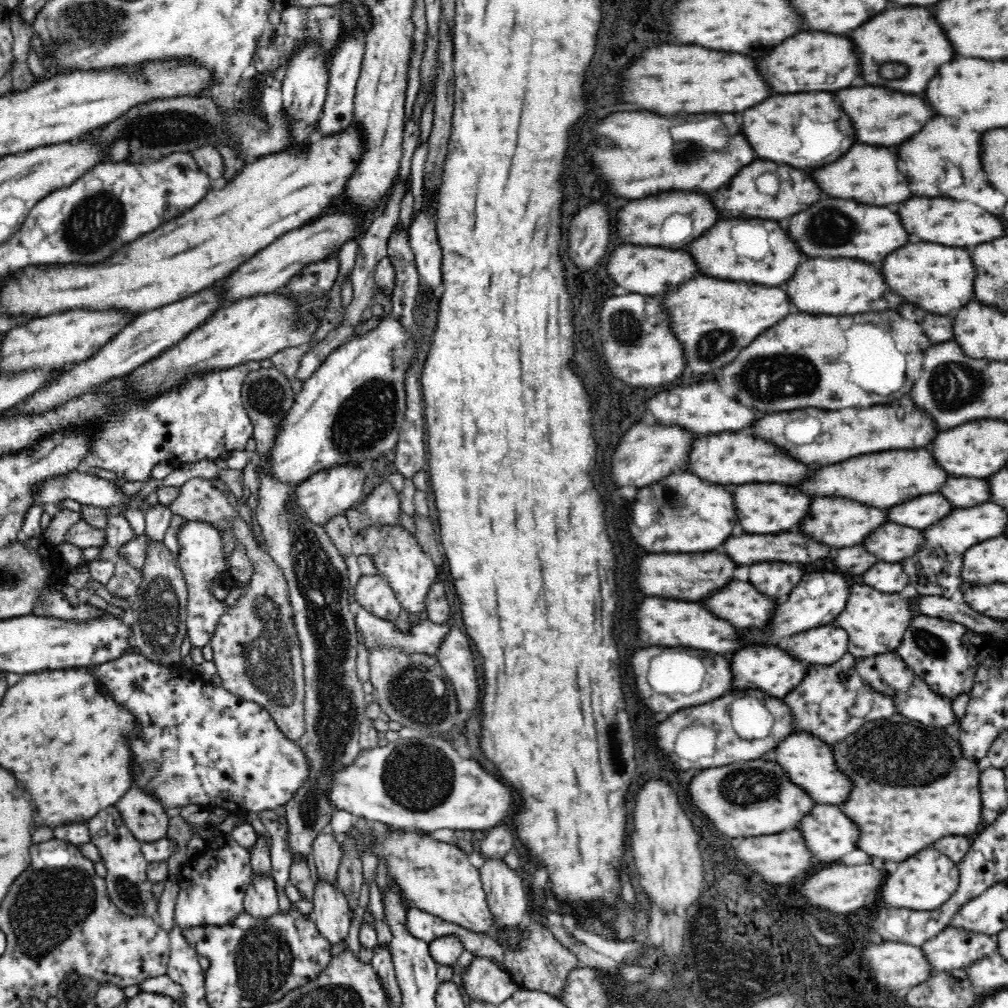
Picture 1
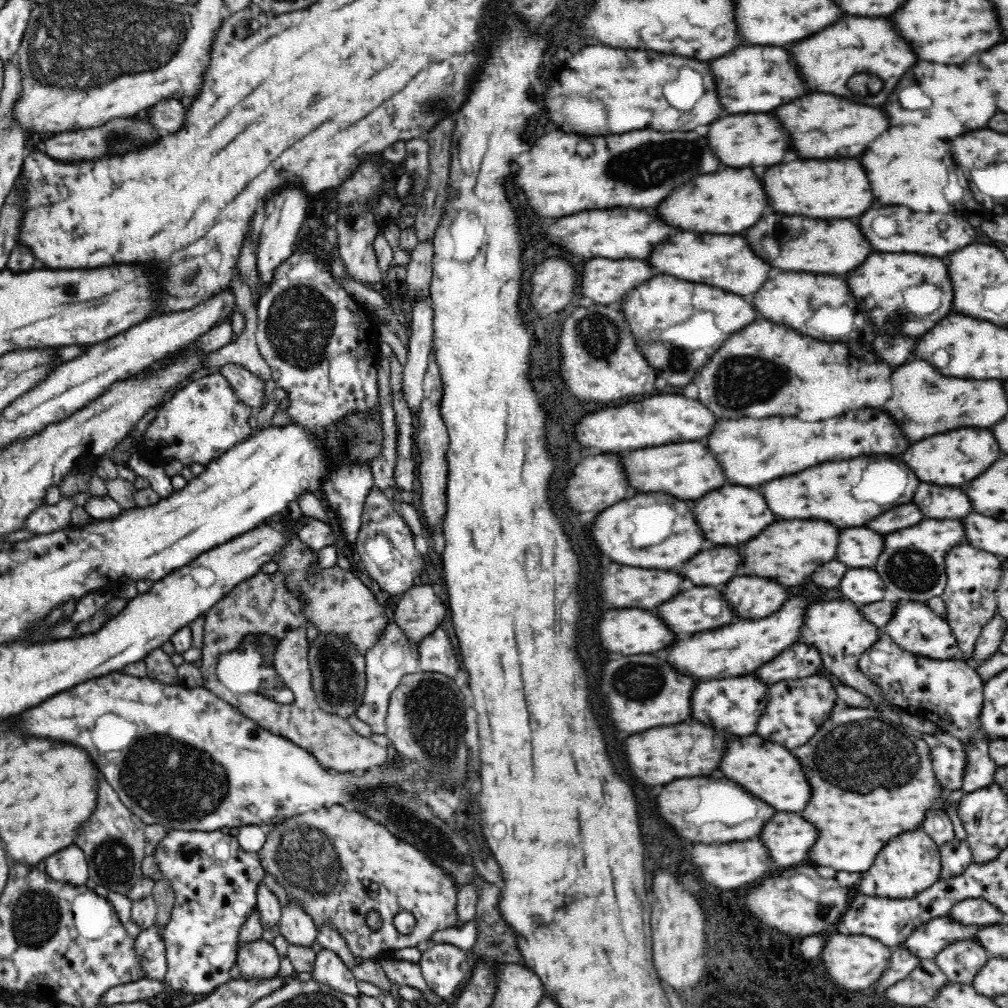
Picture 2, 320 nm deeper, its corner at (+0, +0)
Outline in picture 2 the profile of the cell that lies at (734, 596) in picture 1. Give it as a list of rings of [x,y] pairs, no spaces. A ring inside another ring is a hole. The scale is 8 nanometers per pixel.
[[[694,586],[692,590],[678,594],[674,600],[658,606],[656,612],[660,612],[660,620],[664,620],[664,624],[668,624],[668,628],[674,634],[712,630],[716,626],[728,624],[734,618],[734,612],[730,610],[730,606],[724,602],[722,594],[714,586]],[[706,598],[710,598],[708,608],[712,612],[716,608],[720,610],[716,616],[704,610]]]

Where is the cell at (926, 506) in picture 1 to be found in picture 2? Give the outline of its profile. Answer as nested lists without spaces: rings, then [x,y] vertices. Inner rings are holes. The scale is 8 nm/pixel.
[[[902,504],[902,506],[894,506],[892,510],[880,514],[878,518],[870,520],[866,524],[866,528],[872,528],[874,532],[880,532],[880,534],[888,534],[888,532],[896,532],[900,528],[918,524],[922,518],[924,516],[920,514],[920,510],[914,504]]]

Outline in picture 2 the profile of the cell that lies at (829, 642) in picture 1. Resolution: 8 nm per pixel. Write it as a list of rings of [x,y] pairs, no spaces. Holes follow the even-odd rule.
[[[804,643],[791,644],[772,659],[772,662],[756,670],[758,680],[767,685],[783,680],[796,680],[820,673],[821,662],[818,649]]]

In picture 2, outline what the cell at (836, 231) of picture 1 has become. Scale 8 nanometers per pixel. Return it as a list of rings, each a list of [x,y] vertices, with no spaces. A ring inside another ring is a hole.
[[[770,214],[764,218],[764,226],[758,230],[752,226],[746,230],[744,238],[748,244],[758,248],[760,236],[770,234],[770,236],[790,236],[800,230],[806,230],[806,234],[794,242],[788,242],[782,246],[782,254],[776,262],[772,262],[776,268],[784,272],[816,272],[816,274],[846,274],[860,266],[868,254],[872,252],[870,244],[862,236],[860,228],[850,222],[850,220],[812,220],[812,218],[802,218],[802,216],[780,216],[780,214]]]

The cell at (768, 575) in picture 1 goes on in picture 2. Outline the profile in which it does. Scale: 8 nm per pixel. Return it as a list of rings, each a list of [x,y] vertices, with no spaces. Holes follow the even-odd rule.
[[[754,576],[732,578],[728,586],[722,590],[722,594],[738,616],[754,619],[763,619],[774,614],[788,598],[784,586]]]

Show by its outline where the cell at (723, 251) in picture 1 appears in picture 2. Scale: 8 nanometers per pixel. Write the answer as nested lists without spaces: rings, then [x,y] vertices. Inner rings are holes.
[[[678,232],[670,240],[664,240],[664,244],[652,252],[648,262],[662,274],[670,274],[688,282],[702,282],[712,286],[718,284],[718,288],[736,292],[740,296],[760,290],[770,272],[770,266],[748,248],[742,236],[714,236],[698,232]]]

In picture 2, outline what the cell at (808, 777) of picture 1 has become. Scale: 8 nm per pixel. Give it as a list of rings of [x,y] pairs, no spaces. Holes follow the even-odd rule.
[[[758,735],[730,740],[718,770],[780,812],[800,812],[810,800],[810,786],[806,784],[800,762],[784,745],[768,742]]]

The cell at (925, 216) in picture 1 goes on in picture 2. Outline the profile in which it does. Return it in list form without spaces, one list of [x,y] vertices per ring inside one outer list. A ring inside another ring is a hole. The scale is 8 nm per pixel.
[[[884,206],[884,208],[870,208],[868,212],[864,212],[858,218],[858,224],[864,232],[864,236],[868,238],[868,242],[872,244],[874,250],[880,252],[920,252],[924,256],[944,256],[948,252],[954,252],[958,248],[964,248],[968,244],[974,242],[976,238],[976,230],[962,218],[956,214],[920,214],[920,212],[912,212],[910,208],[892,208],[892,206]],[[872,214],[880,214],[880,216],[894,216],[898,222],[898,230],[894,236],[890,238],[880,238],[874,230],[872,230]]]

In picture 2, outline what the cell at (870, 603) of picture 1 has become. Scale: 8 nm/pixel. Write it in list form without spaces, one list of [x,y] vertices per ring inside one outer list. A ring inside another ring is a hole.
[[[841,599],[812,604],[810,608],[806,608],[802,621],[804,621],[804,624],[802,624],[797,642],[812,645],[812,647],[818,649],[821,662],[820,672],[830,677],[835,684],[850,686],[867,696],[870,699],[870,704],[876,710],[879,710],[877,708],[879,705],[896,708],[896,711],[889,711],[888,716],[890,716],[890,719],[898,720],[900,713],[906,713],[896,707],[896,704],[889,704],[889,700],[883,697],[881,686],[878,683],[870,682],[868,676],[860,670],[860,655],[878,640],[878,634],[884,630],[878,630],[874,627],[874,624],[862,617],[859,605],[855,602],[848,605],[842,602]],[[891,712],[893,713],[891,714]]]

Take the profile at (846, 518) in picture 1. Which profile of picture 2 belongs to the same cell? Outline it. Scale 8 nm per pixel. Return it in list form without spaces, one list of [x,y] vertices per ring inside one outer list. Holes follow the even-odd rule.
[[[790,520],[770,524],[742,548],[740,576],[764,576],[784,586],[796,586],[820,566],[835,559],[838,528],[824,520]]]

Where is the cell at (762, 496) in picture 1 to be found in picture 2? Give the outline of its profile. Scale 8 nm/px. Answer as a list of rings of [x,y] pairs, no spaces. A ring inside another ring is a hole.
[[[722,486],[714,492],[708,492],[704,498],[696,500],[694,512],[696,512],[696,522],[704,532],[704,538],[714,544],[748,542],[776,520],[776,516],[768,510],[762,494],[742,486]]]

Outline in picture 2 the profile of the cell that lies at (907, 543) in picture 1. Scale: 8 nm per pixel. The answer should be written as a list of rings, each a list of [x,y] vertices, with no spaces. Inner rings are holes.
[[[846,528],[838,536],[835,559],[848,569],[873,568],[884,548],[884,536],[868,528]]]

